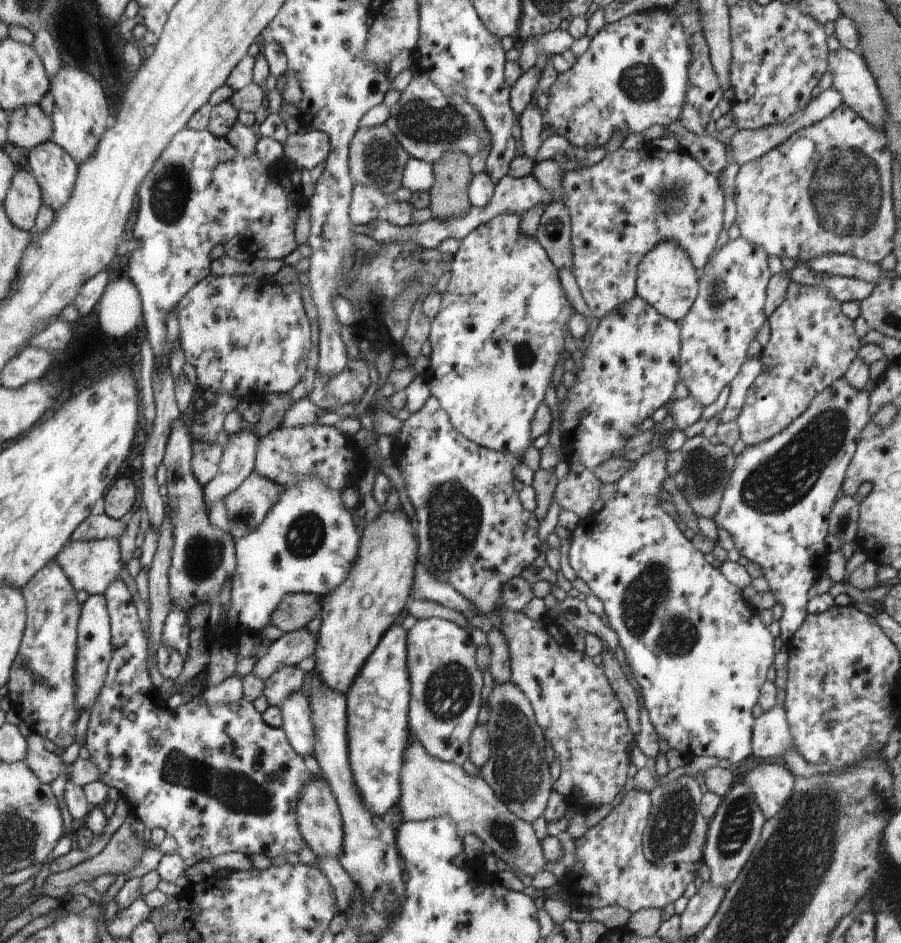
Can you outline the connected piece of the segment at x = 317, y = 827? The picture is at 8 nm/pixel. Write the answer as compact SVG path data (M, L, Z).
M312 777L312 780L308 780L308 784L302 788L301 797L296 806L296 819L298 820L304 843L312 850L317 858L330 856L330 858L339 859L342 856L342 842L344 842L342 816L332 790L325 779Z

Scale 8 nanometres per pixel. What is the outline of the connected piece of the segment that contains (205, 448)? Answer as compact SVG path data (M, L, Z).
M215 440L212 442L194 441L191 467L201 485L207 485L219 471L223 447Z

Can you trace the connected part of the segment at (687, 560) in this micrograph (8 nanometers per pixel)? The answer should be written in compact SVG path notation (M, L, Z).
M667 415L661 422L661 432L664 434L662 448L656 449L640 458L633 460L633 466L624 472L624 476L616 482L616 496L608 500L599 512L592 516L580 518L575 531L571 532L572 544L569 550L570 568L574 570L578 579L578 584L589 594L596 596L604 606L604 613L610 620L610 627L618 636L618 641L624 650L625 661L630 665L634 678L638 681L644 696L644 707L648 710L649 720L652 722L656 733L668 743L668 750L677 750L688 760L700 757L715 757L716 759L730 760L733 764L738 764L752 754L752 728L756 722L752 715L753 707L758 703L762 686L767 682L767 674L770 666L774 662L776 653L774 652L774 641L768 626L760 619L754 609L748 605L743 597L743 590L728 582L727 578L712 564L706 562L704 554L692 546L692 542L684 536L684 532L678 528L675 519L666 514L662 509L662 500L658 494L663 490L663 482L668 477L666 469L666 441L668 434L672 430L679 430L674 422L674 416Z

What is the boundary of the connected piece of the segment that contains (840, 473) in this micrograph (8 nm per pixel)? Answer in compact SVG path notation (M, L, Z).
M842 377L824 388L812 403L787 428L762 444L746 446L736 457L734 471L723 493L719 510L713 520L730 536L735 549L753 560L764 573L769 592L784 608L780 618L780 637L784 645L804 624L807 612L808 592L816 580L827 572L827 560L831 553L825 538L829 534L828 516L836 504L838 491L842 490L844 476L854 458L857 442L862 430L872 421L869 415L869 394L866 390L855 390Z

